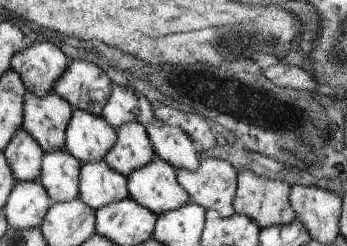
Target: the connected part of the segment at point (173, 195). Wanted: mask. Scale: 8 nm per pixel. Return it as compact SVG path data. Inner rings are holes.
M155 157L151 163L136 169L129 177L126 177L128 197L144 208L151 210L156 216L179 209L190 202L190 197L179 185L176 174L177 171L169 162Z

